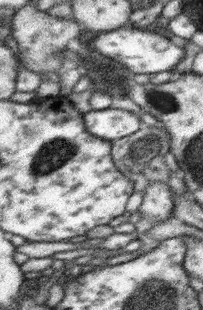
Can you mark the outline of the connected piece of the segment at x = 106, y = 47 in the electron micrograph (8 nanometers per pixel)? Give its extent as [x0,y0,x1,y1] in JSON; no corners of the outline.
[89,28,185,73]

